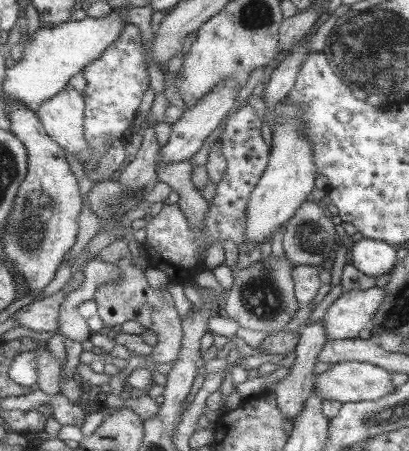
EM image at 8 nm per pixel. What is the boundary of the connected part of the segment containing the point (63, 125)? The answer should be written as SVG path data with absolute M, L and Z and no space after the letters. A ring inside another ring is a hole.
M67 86L63 91L45 100L37 108L44 129L65 152L75 156L83 165L91 158L88 140L84 135L84 111L87 102L82 92Z

